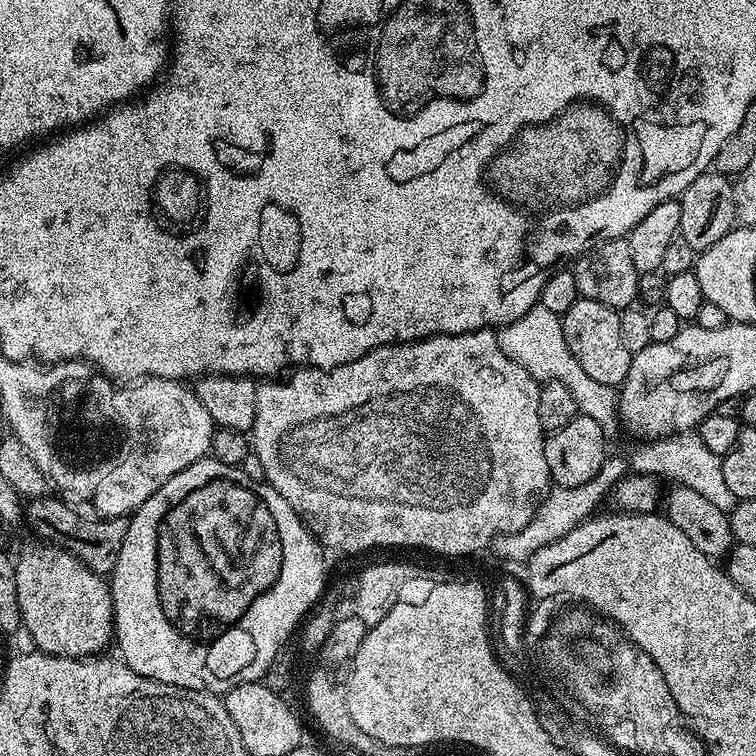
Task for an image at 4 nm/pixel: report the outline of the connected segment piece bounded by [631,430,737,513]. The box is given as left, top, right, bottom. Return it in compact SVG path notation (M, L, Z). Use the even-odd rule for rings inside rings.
M689 430L675 436L640 443L642 444L632 452L631 471L633 473L654 476L664 482L672 480L668 482L695 490L698 494L702 494L702 498L708 499L712 505L718 506L718 510L723 512L731 513L736 507L737 498L734 494L730 494L729 488L726 487L726 478L722 478L721 457L714 455L695 431Z

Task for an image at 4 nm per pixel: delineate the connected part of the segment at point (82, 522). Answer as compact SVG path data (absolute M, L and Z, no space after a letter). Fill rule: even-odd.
M48 494L41 499L27 501L26 524L28 520L29 526L40 535L41 541L54 544L57 548L66 549L90 570L110 574L118 562L118 554L122 550L122 542L126 538L129 517L109 516L87 520L86 517L79 516L75 510L77 511L67 499Z

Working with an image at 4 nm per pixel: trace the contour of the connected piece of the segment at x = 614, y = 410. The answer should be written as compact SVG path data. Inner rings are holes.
M533 310L522 314L522 318L503 325L496 332L498 344L502 346L502 354L506 354L511 360L518 362L536 380L541 382L550 380L562 382L562 386L566 386L566 390L570 390L570 394L574 394L574 402L578 402L580 415L586 418L594 418L594 422L603 424L605 433L612 434L612 431L616 428L616 424L618 425L617 389L611 384L594 382L594 378L590 378L590 374L586 374L586 370L582 370L582 365L578 363L578 358L574 358L574 354L570 354L570 346L566 346L566 338L562 334L560 322L561 317L559 315L543 310Z

